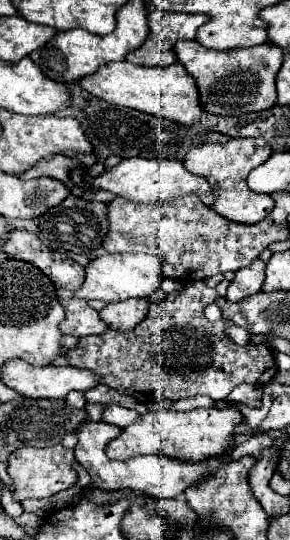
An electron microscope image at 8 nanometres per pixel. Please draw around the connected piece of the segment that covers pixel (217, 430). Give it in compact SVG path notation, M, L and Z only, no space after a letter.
M237 406L219 408L197 408L189 412L177 410L155 410L145 416L139 416L131 426L123 428L121 436L109 442L107 456L111 460L129 460L145 454L173 456L181 460L205 460L219 454L225 454L235 448L235 428L245 422L243 412Z

